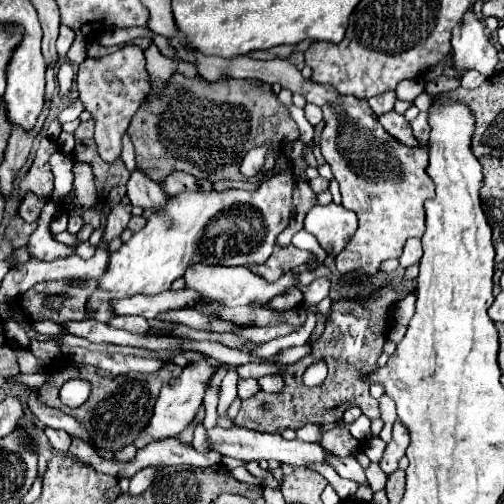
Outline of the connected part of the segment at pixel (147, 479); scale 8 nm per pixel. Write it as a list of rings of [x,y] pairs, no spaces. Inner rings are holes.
[[[152,465],[152,467],[144,467],[144,469],[140,469],[138,473],[134,473],[132,479],[130,479],[130,491],[132,491],[134,495],[140,495],[146,487],[150,487],[150,483],[154,481],[154,477],[156,477],[156,473],[158,473],[160,469],[162,469],[160,465]]]

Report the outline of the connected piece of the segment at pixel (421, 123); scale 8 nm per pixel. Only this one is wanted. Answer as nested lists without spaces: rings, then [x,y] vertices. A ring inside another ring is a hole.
[[[420,113],[414,121],[410,121],[410,125],[412,125],[412,133],[414,133],[416,141],[420,145],[426,145],[426,141],[428,141],[428,115]]]

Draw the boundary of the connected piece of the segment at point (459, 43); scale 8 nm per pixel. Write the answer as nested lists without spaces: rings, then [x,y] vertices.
[[[474,9],[464,13],[460,25],[452,29],[452,49],[456,71],[476,69],[484,77],[494,75],[498,63],[498,51],[484,33],[484,23],[474,15]]]

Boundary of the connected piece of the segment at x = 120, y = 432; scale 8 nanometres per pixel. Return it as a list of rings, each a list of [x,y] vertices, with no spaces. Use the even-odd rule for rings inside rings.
[[[166,363],[160,371],[156,373],[136,373],[136,375],[120,375],[114,381],[98,377],[96,369],[92,365],[70,365],[68,369],[52,369],[52,377],[46,385],[40,387],[38,397],[40,401],[44,401],[46,405],[58,407],[64,413],[72,415],[74,419],[78,419],[92,441],[92,447],[96,449],[104,449],[104,451],[118,451],[126,445],[132,443],[132,437],[136,437],[136,433],[140,433],[140,429],[144,429],[144,425],[148,423],[148,417],[152,415],[152,405],[160,393],[160,381],[162,379],[172,379],[172,371],[176,371],[174,363]],[[70,379],[84,379],[92,385],[90,397],[86,399],[84,405],[70,409],[66,405],[62,405],[58,391],[60,387],[70,381]]]

